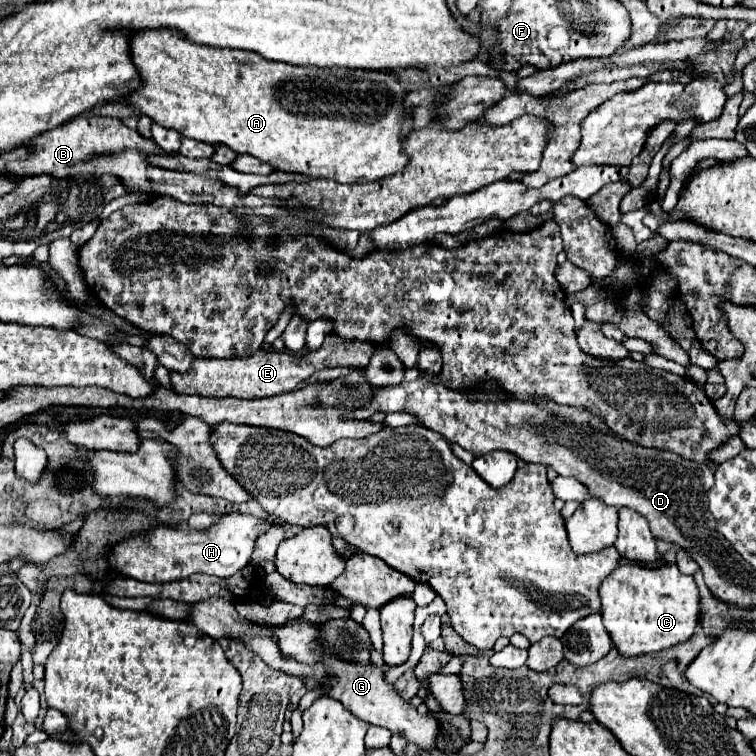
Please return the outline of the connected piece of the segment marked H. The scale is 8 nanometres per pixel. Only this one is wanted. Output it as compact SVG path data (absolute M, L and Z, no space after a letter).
M228 513L208 529L190 529L186 525L182 527L182 531L158 527L152 529L150 533L130 537L116 545L108 553L108 563L114 567L114 571L144 583L168 583L176 579L186 579L194 573L230 579L236 571L250 563L256 539L270 525L274 523L268 523L266 519L260 517Z

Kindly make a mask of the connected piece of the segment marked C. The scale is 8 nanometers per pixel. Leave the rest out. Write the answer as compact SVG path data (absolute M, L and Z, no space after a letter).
M622 563L622 567L602 583L600 599L604 627L622 657L638 657L684 643L698 625L700 595L696 583L692 575L682 575L676 565L652 569L636 563Z

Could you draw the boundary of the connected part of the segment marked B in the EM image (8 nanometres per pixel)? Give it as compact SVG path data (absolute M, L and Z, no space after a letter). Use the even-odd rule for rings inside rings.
M80 115L74 121L64 123L62 127L50 129L40 137L28 143L32 149L30 159L26 163L14 163L16 175L42 175L50 173L56 179L66 179L78 173L114 173L130 187L132 191L168 195L182 203L212 203L218 207L260 207L262 199L254 195L238 195L234 189L224 187L222 183L214 183L206 175L182 173L182 171L166 171L146 163L146 157L152 153L164 153L154 141L144 139L138 131L122 125L122 121L112 117L96 117L96 115ZM90 155L98 155L90 159Z

